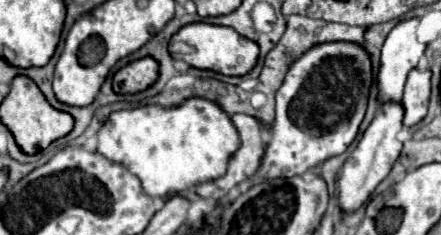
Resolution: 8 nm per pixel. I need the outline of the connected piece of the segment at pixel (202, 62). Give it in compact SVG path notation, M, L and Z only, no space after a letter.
M190 23L182 27L170 39L170 55L172 59L184 59L194 69L208 69L230 77L242 77L250 73L258 61L258 45L242 35L238 35L232 27L210 25L210 23Z

